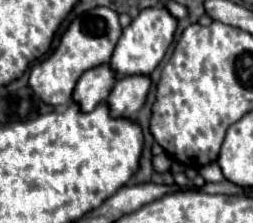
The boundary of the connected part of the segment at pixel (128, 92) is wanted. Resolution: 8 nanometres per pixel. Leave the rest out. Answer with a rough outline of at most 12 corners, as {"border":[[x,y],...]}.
{"border":[[149,77],[119,79],[109,115],[131,119],[145,105]]}

